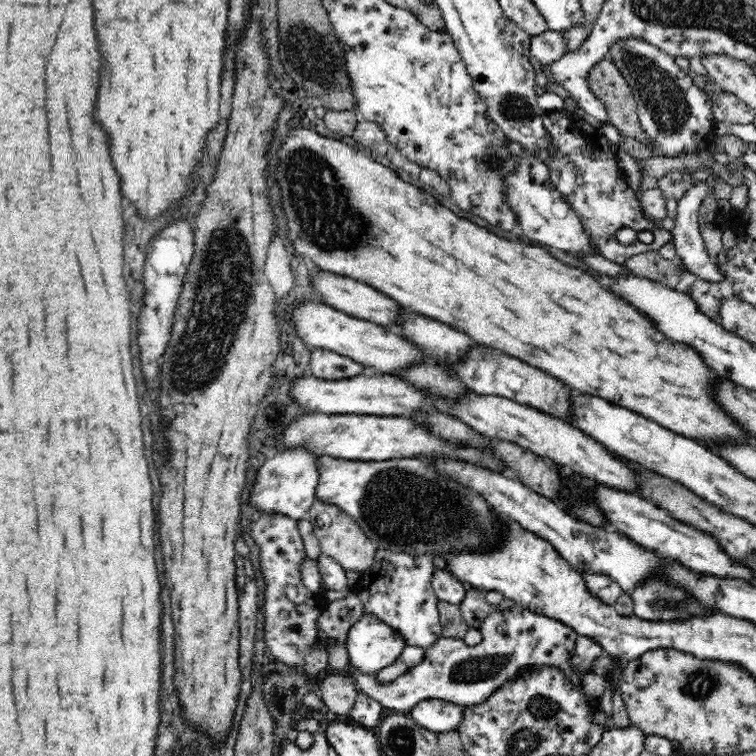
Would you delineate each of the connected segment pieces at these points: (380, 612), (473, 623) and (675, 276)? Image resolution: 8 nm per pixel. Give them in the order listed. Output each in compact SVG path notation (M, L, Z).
M380 547L375 551L373 566L361 573L352 589L362 604L363 613L386 622L406 645L426 649L443 637L438 620L439 599L432 585L434 570L436 567L429 553L414 556Z
M468 587L459 607L461 608L464 620L469 626L479 628L480 624L486 620L486 616L492 611L507 609L510 606L514 606L514 604L515 602L510 600L510 598L503 597L500 604L492 605L485 599L482 590Z
M650 251L630 258L624 267L633 270L634 274L641 278L652 279L674 288L682 278L678 264L677 258L668 260L662 258L659 252Z

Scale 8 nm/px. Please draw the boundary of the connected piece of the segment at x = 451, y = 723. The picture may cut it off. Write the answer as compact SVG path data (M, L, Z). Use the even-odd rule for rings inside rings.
M438 700L422 701L408 714L418 725L436 734L458 730L464 720L464 708Z

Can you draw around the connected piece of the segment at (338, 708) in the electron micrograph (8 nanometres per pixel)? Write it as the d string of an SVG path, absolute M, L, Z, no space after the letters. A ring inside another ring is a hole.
M343 671L328 673L319 688L324 705L334 715L348 715L360 692L355 679Z

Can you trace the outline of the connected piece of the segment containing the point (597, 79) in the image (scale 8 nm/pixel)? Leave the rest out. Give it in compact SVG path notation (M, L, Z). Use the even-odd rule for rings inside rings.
M609 58L597 62L589 72L590 90L599 98L609 113L609 122L623 136L630 136L648 145L648 136L639 124L637 102L618 67Z

